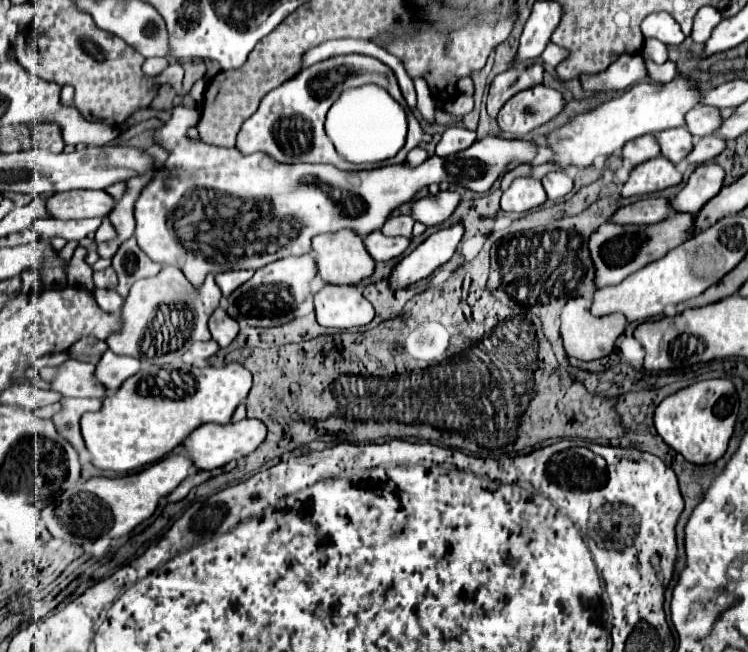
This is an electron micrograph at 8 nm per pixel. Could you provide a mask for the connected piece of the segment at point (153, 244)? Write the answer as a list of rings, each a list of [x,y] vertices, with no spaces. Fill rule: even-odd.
[[[176,105],[172,109],[172,115],[170,119],[156,131],[156,141],[162,143],[168,151],[170,151],[170,157],[166,161],[170,173],[168,175],[156,175],[154,181],[150,181],[150,185],[146,185],[136,201],[136,209],[134,209],[134,215],[136,215],[136,241],[140,245],[140,249],[152,259],[152,261],[158,261],[158,263],[164,263],[164,265],[176,265],[184,275],[186,279],[200,287],[204,283],[204,277],[208,273],[220,273],[220,271],[232,271],[232,269],[260,269],[264,267],[266,263],[272,263],[276,259],[282,259],[282,257],[288,257],[288,255],[304,255],[310,251],[310,245],[312,245],[312,237],[314,235],[320,235],[320,233],[336,233],[340,229],[354,229],[358,235],[368,235],[376,229],[380,229],[384,225],[384,221],[388,219],[388,215],[402,203],[408,203],[420,189],[424,187],[430,187],[432,183],[440,185],[442,181],[450,183],[450,185],[462,185],[462,187],[468,187],[472,191],[478,191],[478,193],[484,193],[492,187],[492,183],[508,171],[508,165],[512,161],[532,161],[536,157],[536,143],[534,141],[526,141],[526,139],[506,139],[506,137],[484,137],[480,141],[476,141],[474,145],[470,145],[468,149],[460,151],[460,153],[454,153],[454,155],[448,155],[448,157],[438,157],[438,155],[432,155],[428,157],[424,163],[412,167],[408,161],[404,161],[404,165],[386,165],[386,167],[376,167],[376,169],[364,169],[364,171],[340,171],[336,169],[334,165],[308,165],[308,163],[300,163],[300,165],[286,165],[286,163],[278,163],[274,161],[272,157],[268,157],[266,153],[252,153],[252,155],[242,155],[236,147],[216,147],[216,145],[208,145],[208,143],[192,143],[186,139],[186,129],[191,126],[196,126],[199,118],[199,112],[197,107],[187,108],[184,105]],[[228,203],[236,203],[240,205],[238,209],[240,211],[228,211],[226,205]]]

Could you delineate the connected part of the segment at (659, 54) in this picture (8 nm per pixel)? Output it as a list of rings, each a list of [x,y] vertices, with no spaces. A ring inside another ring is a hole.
[[[644,39],[644,45],[642,45],[642,51],[640,55],[644,55],[646,59],[652,59],[654,63],[664,63],[668,59],[666,55],[666,45],[662,41],[656,41],[656,39]]]

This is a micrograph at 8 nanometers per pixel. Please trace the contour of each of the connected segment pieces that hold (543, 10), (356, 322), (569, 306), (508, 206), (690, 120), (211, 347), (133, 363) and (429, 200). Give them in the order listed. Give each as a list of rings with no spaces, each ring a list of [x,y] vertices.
[[[536,1],[532,13],[524,25],[524,33],[520,37],[518,53],[514,65],[522,63],[524,59],[536,59],[542,55],[546,43],[550,41],[552,29],[560,21],[560,5],[554,1]]]
[[[324,285],[314,295],[314,307],[316,307],[316,319],[324,327],[334,327],[340,331],[368,325],[374,319],[372,303],[362,295],[358,285]]]
[[[572,297],[562,309],[562,325],[560,333],[564,339],[564,349],[568,355],[580,359],[580,361],[594,361],[600,357],[606,357],[612,353],[616,339],[622,335],[626,327],[626,317],[622,313],[612,313],[604,317],[594,317],[590,313],[590,299],[588,297]]]
[[[516,177],[512,185],[502,193],[502,209],[504,211],[514,211],[514,213],[524,213],[534,207],[544,205],[546,193],[544,187],[538,179],[534,177]]]
[[[696,105],[686,115],[686,127],[694,137],[706,137],[716,129],[720,129],[720,125],[722,125],[722,115],[718,107]]]
[[[194,341],[192,345],[190,345],[190,349],[184,353],[184,361],[186,363],[198,363],[198,361],[204,361],[204,359],[208,359],[208,357],[212,357],[214,353],[218,351],[218,345],[216,345],[216,341]]]
[[[110,349],[102,355],[94,377],[98,383],[102,383],[106,387],[108,393],[116,391],[118,385],[122,385],[124,379],[128,379],[130,375],[134,375],[140,369],[140,361],[136,357],[122,357],[122,355],[114,355]]]
[[[440,191],[434,197],[428,195],[424,199],[418,199],[412,207],[412,217],[416,221],[422,221],[426,227],[440,225],[454,213],[458,203],[460,203],[458,191]]]

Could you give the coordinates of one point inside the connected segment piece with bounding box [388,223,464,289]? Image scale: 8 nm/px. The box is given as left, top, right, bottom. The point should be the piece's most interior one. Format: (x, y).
(438, 248)

